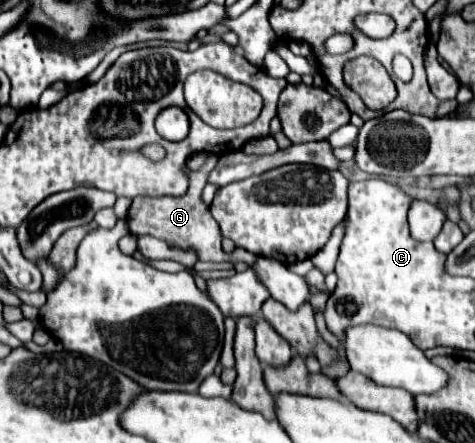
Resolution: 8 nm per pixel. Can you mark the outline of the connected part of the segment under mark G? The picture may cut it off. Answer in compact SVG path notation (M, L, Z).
M207 155L207 161L203 163L201 169L191 171L187 169L187 177L189 177L189 189L185 195L181 197L135 197L133 205L129 209L129 227L133 235L153 235L159 237L163 241L167 241L169 245L179 245L183 249L195 249L199 253L201 261L228 261L233 264L236 262L245 262L249 266L257 260L257 256L248 251L236 248L232 253L225 253L221 249L221 231L217 227L217 221L211 217L209 207L205 207L201 193L203 187L209 179L209 173L215 169L217 165L217 155Z

